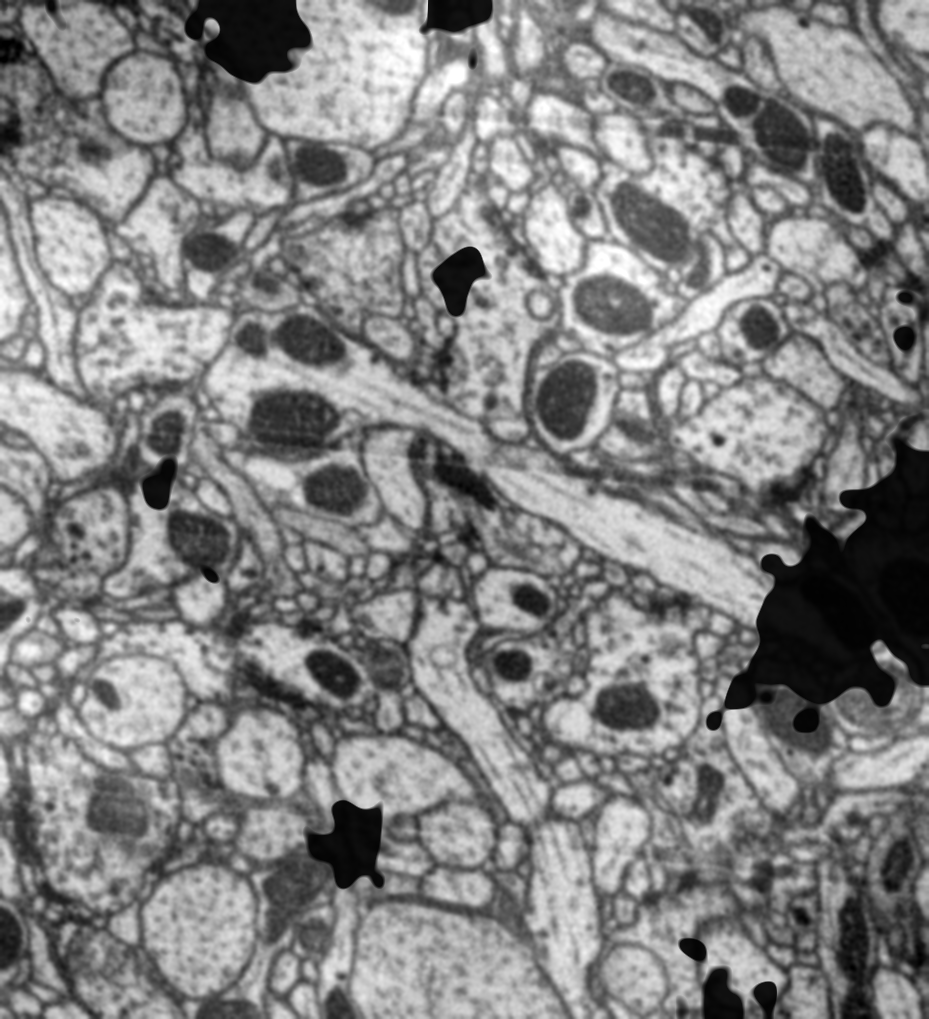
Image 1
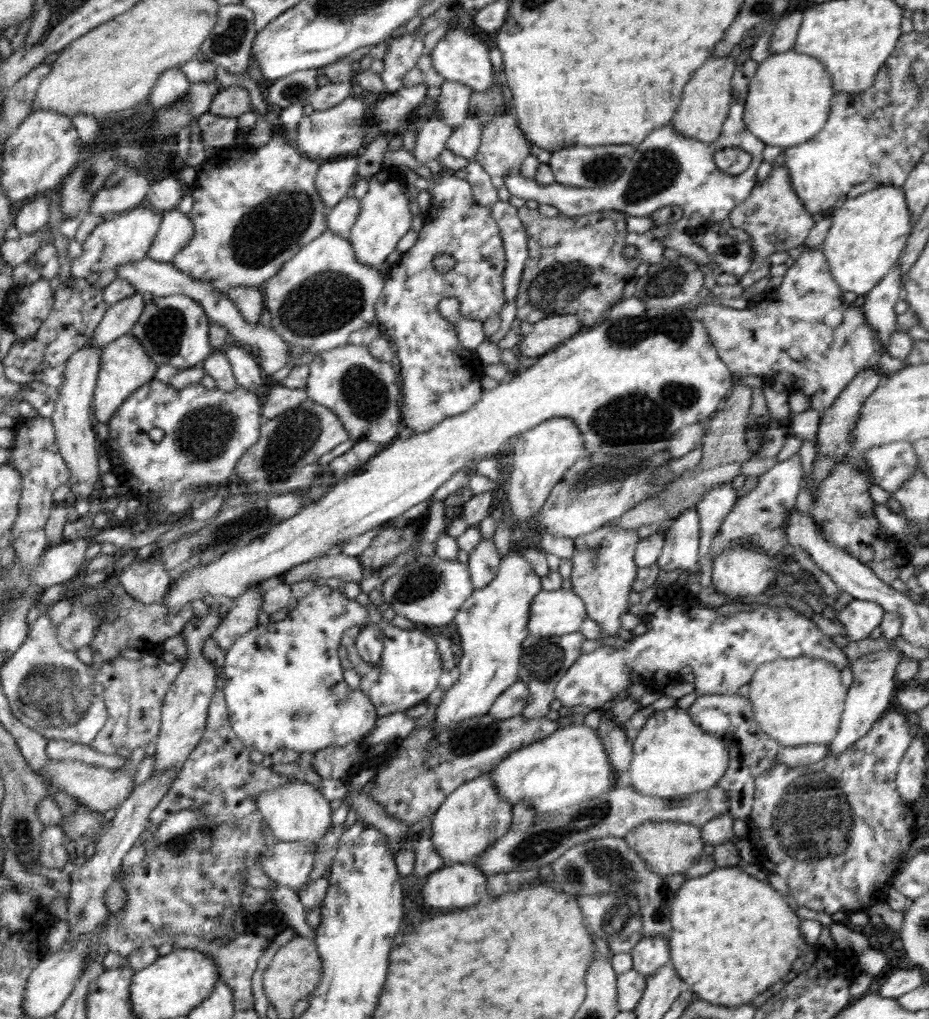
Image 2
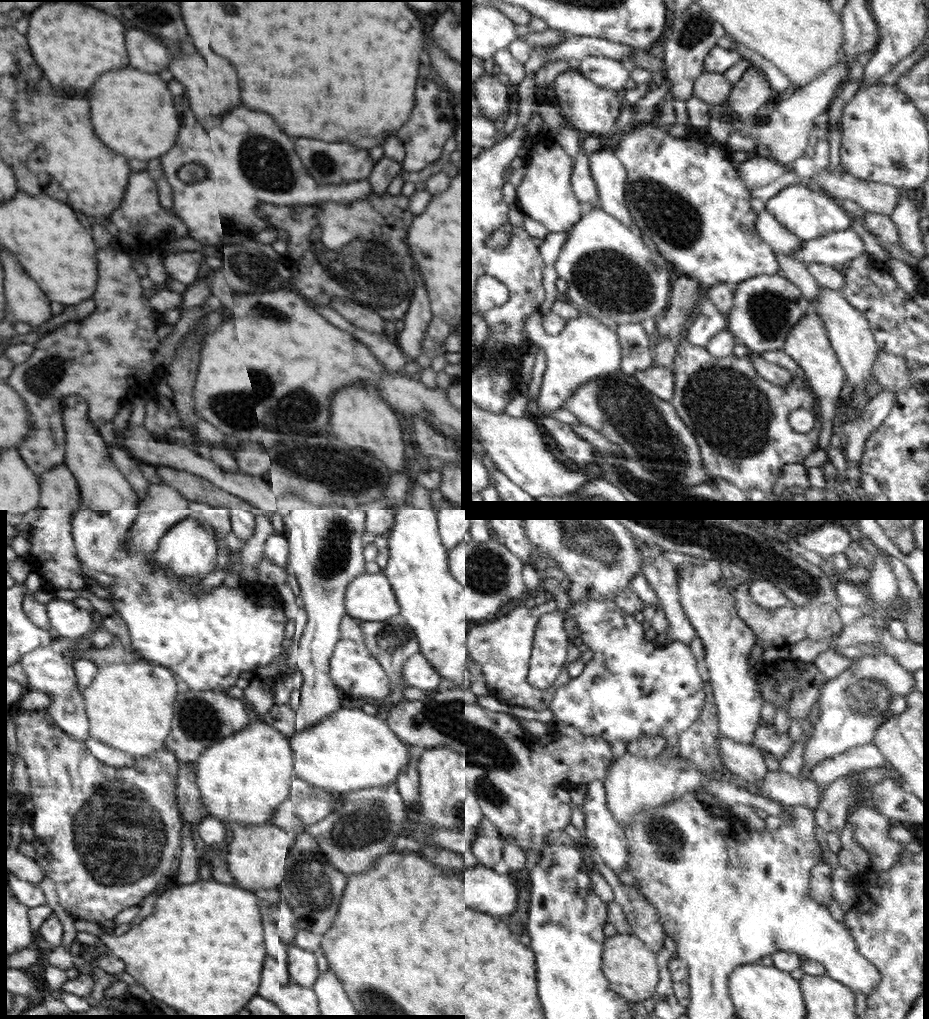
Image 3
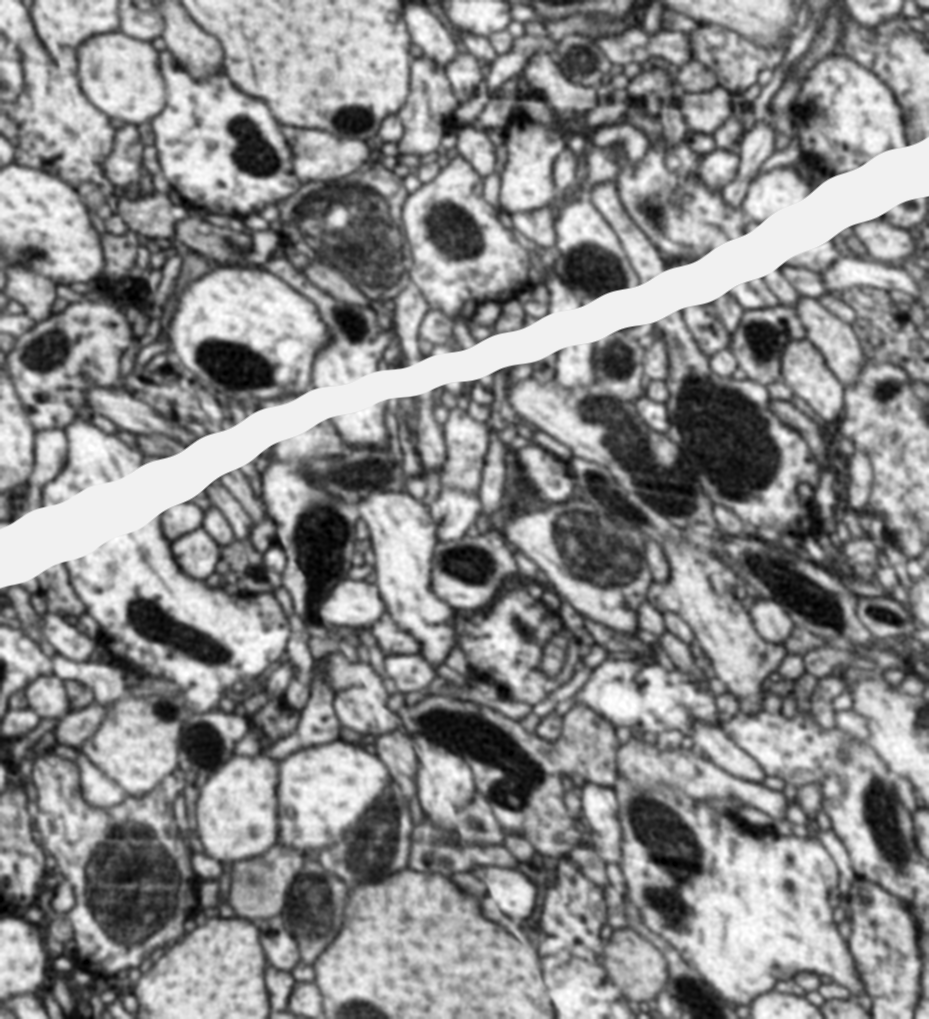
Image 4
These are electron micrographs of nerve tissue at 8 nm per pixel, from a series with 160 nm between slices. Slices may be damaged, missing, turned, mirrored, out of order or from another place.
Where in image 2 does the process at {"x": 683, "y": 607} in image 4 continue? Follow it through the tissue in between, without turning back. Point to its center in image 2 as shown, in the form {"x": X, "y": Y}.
{"x": 183, "y": 712}

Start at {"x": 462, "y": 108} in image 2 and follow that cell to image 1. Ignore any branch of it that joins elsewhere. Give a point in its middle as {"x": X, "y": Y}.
{"x": 491, "y": 120}

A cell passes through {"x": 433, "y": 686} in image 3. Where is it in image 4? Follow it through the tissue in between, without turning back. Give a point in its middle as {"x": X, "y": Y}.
{"x": 410, "y": 673}

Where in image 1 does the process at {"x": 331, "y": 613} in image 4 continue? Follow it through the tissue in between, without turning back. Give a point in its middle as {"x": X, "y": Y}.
{"x": 393, "y": 616}

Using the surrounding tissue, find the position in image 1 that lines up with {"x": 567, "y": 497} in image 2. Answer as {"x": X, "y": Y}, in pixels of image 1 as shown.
{"x": 361, "y": 497}

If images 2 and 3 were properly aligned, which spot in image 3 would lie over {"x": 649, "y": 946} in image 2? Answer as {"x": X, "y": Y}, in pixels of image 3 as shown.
{"x": 285, "y": 931}

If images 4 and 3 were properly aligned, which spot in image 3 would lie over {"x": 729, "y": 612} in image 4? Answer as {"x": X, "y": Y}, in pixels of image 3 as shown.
{"x": 719, "y": 600}

